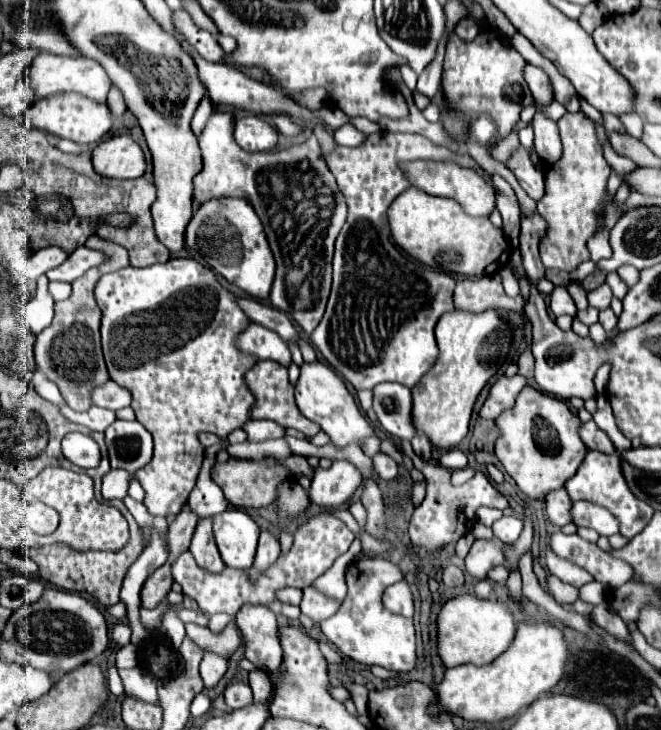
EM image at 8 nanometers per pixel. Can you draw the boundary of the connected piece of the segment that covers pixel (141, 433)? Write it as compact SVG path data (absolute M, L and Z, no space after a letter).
M117 419L105 431L105 443L109 449L111 467L121 467L135 473L151 461L153 439L151 433L137 421Z

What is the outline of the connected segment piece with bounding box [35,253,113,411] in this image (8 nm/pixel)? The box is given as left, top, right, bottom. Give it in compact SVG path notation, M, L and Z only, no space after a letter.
M113 253L109 255L107 263L101 263L93 269L89 269L85 275L73 281L73 293L67 301L55 303L55 319L53 323L37 335L35 341L35 359L39 371L57 383L63 399L67 405L75 411L87 411L91 407L91 387L105 383L109 379L103 353L101 353L101 337L99 337L99 321L101 311L95 303L93 289L101 275L113 271Z

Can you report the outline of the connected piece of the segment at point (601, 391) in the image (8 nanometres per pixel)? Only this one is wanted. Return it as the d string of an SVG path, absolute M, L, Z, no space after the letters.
M603 363L603 367L597 371L597 377L595 377L595 387L597 387L597 395L605 395L605 385L607 385L607 379L609 379L609 363Z

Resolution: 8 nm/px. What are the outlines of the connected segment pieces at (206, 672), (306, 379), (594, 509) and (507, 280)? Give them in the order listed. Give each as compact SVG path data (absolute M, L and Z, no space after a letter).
M203 653L203 661L199 667L201 679L205 683L205 689L215 689L221 677L227 671L227 661L215 653Z
M321 361L303 363L301 375L299 375L299 381L295 387L295 401L297 401L299 411L309 421L321 425L321 429L329 435L331 445L335 445L337 449L343 449L347 445L359 445L361 447L363 441L373 435L371 425L361 415L359 407L355 405L353 395L345 387L345 383L337 377L337 373L331 367L323 365Z
M575 501L571 513L575 515L577 527L591 527L605 537L619 533L619 519L603 505L589 503L589 501Z
M501 269L499 271L499 275L501 275L501 281L503 281L503 287L505 287L505 293L507 295L517 295L519 293L519 285L517 285L517 279L515 279L515 275L511 273L511 269Z

